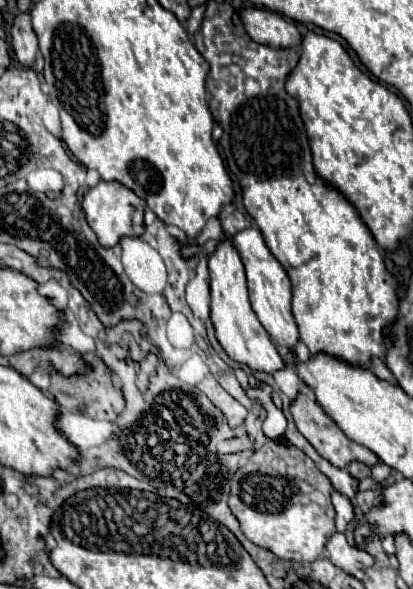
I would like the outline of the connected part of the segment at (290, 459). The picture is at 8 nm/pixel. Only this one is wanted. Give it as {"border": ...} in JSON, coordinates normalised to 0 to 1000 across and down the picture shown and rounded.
{"border":[[[656,750],[632,764],[617,764],[613,774],[593,791],[584,791],[559,812],[559,835],[554,835],[554,862],[564,876],[579,883],[584,903],[622,927],[656,934],[680,951],[709,954],[758,954],[768,951],[801,907],[811,903],[811,866],[801,859],[801,818],[787,805],[768,798],[758,781],[738,774],[724,761],[695,757],[685,750]]]}

